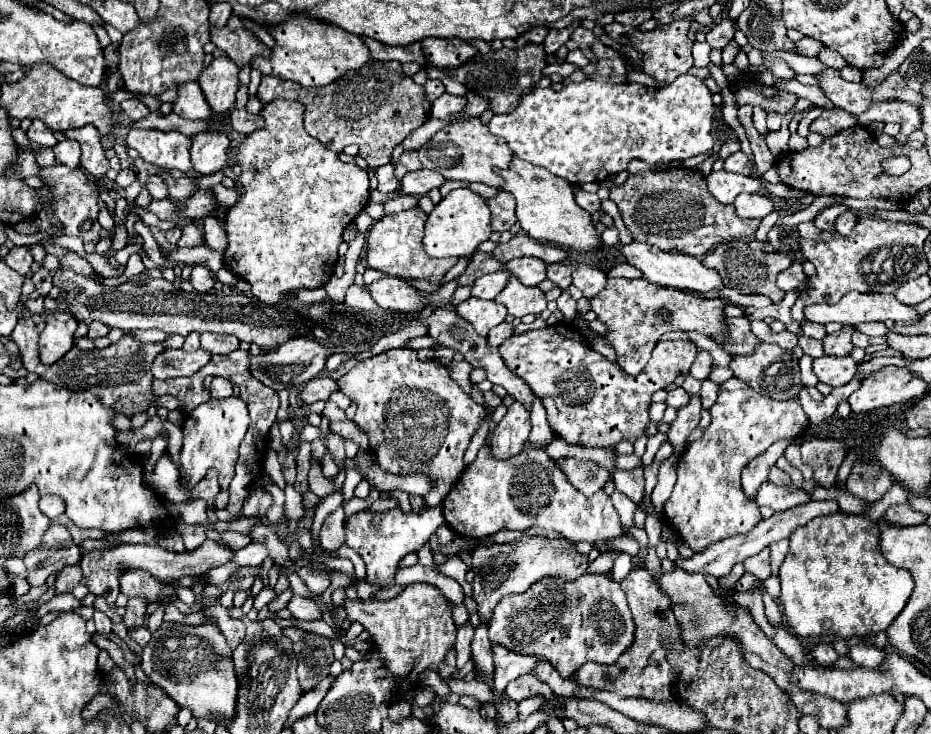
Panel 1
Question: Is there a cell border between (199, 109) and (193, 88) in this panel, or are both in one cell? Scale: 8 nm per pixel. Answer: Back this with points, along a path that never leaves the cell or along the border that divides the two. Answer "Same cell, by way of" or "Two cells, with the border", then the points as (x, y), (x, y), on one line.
Same cell, by way of (193, 99)

